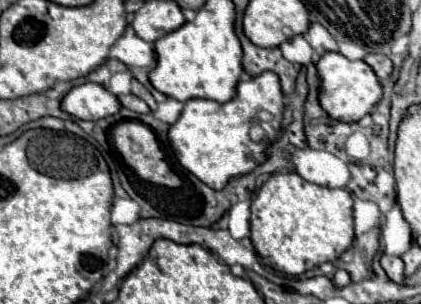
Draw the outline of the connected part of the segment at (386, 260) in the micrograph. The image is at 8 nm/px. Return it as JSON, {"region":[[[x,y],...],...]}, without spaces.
{"region":[[[382,254],[380,256],[380,266],[382,270],[386,272],[386,276],[396,282],[396,284],[402,284],[404,282],[404,262],[396,256],[388,256],[388,254]]]}

